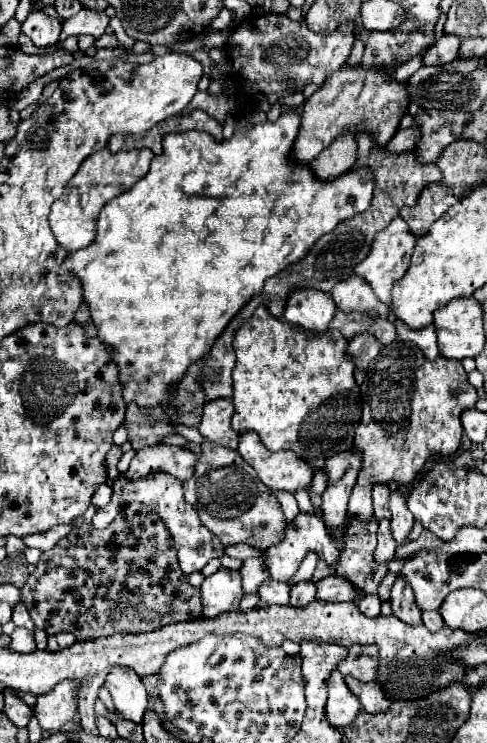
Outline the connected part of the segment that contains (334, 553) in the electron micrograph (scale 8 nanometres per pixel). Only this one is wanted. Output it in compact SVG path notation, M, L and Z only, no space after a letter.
M300 511L294 517L294 521L290 521L286 525L286 537L282 537L282 541L278 545L272 545L270 549L266 549L266 565L270 567L272 579L278 579L280 583L288 583L292 579L292 575L298 571L298 565L302 563L302 559L308 551L316 552L326 563L334 563L338 559L338 553L340 553L336 549L334 541L330 539L324 523L320 521L320 515Z

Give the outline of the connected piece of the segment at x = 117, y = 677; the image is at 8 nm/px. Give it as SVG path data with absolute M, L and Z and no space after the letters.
M112 669L104 685L108 687L114 707L122 713L122 717L140 723L148 707L148 693L142 677L130 673L130 669Z

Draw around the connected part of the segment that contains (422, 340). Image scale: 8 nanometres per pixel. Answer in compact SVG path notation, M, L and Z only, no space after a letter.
M394 321L394 325L396 325L398 337L402 341L416 343L428 359L436 359L438 357L438 343L436 343L434 325L428 325L426 329L406 329L406 325L402 325L400 321Z

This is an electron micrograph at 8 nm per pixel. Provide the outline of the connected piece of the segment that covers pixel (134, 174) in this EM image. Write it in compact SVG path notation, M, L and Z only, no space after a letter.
M108 147L86 157L78 173L68 181L62 197L56 199L52 205L50 227L52 227L52 233L56 235L56 241L68 251L76 251L90 245L94 241L100 209L110 199L114 199L122 191L130 189L136 181L140 181L148 173L152 157L154 153L150 149L132 149L132 151L120 149L112 153Z

